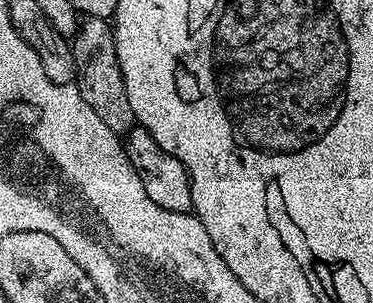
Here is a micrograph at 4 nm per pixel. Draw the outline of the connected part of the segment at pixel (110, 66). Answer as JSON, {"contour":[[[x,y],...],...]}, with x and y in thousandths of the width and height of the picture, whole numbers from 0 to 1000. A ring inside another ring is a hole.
{"contour":[[[223,56],[196,112],[198,241],[209,300],[225,317],[225,343],[300,422],[300,436],[335,449],[365,413],[354,343],[343,343],[343,304],[332,290],[332,251],[322,238],[322,198],[311,185],[306,89],[279,59]]]}

